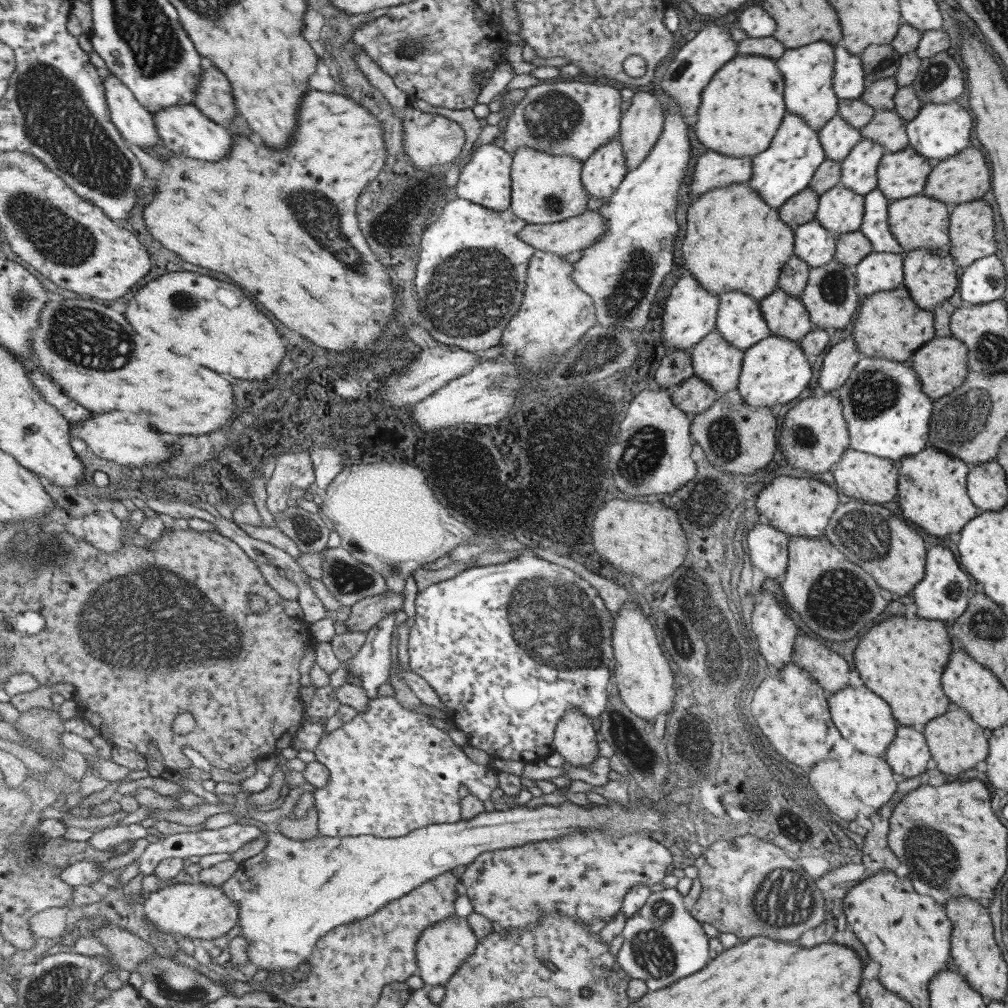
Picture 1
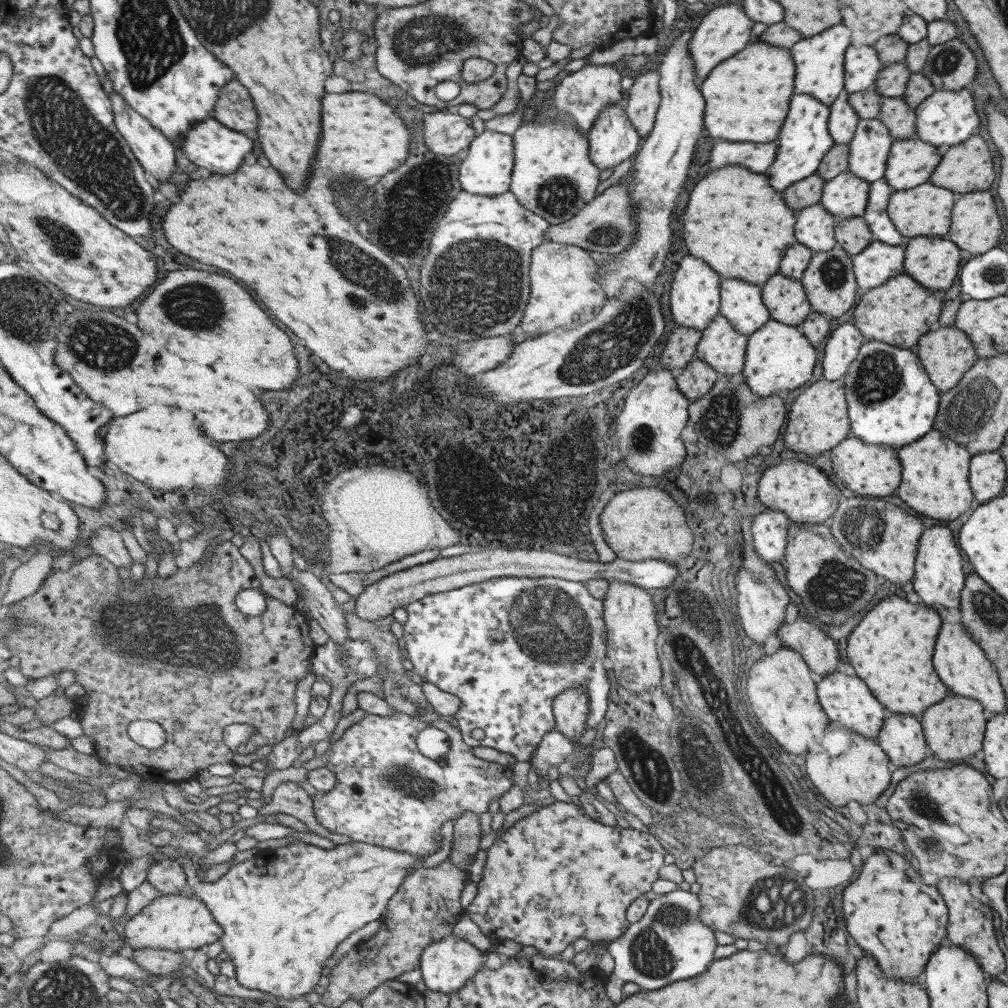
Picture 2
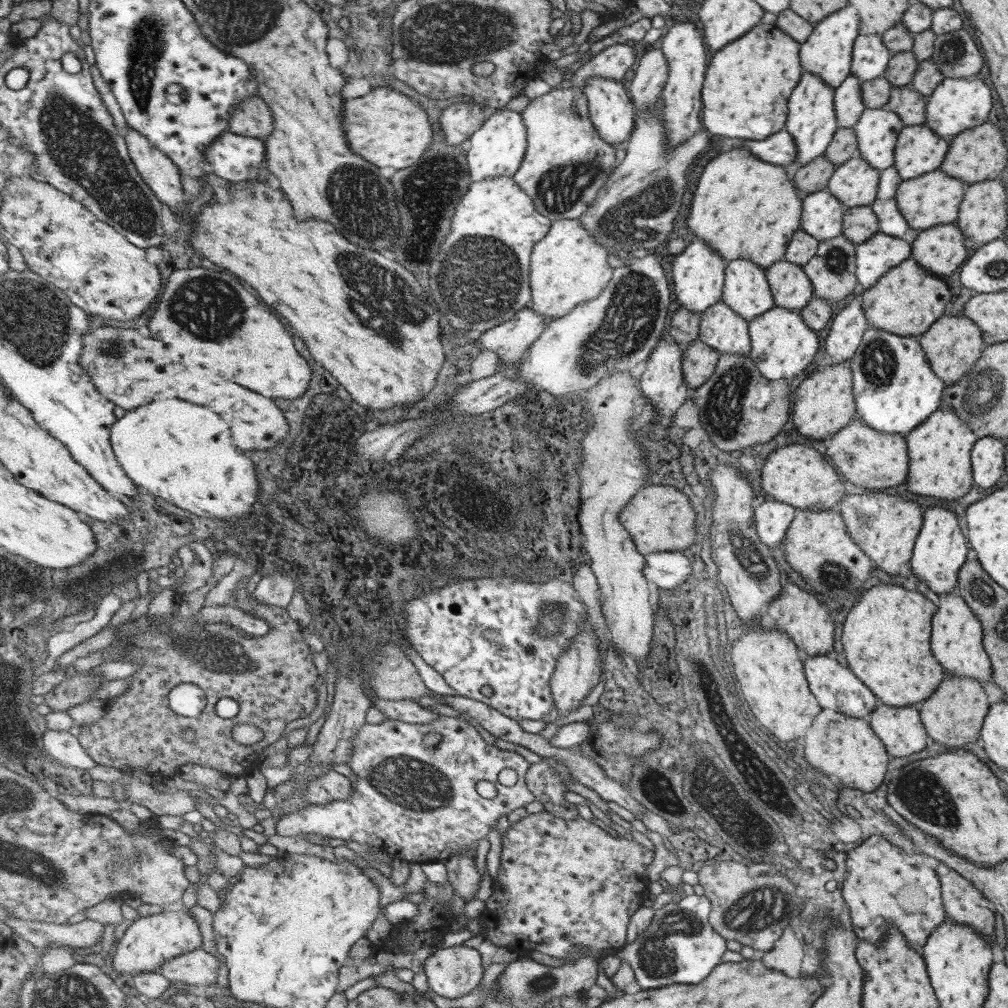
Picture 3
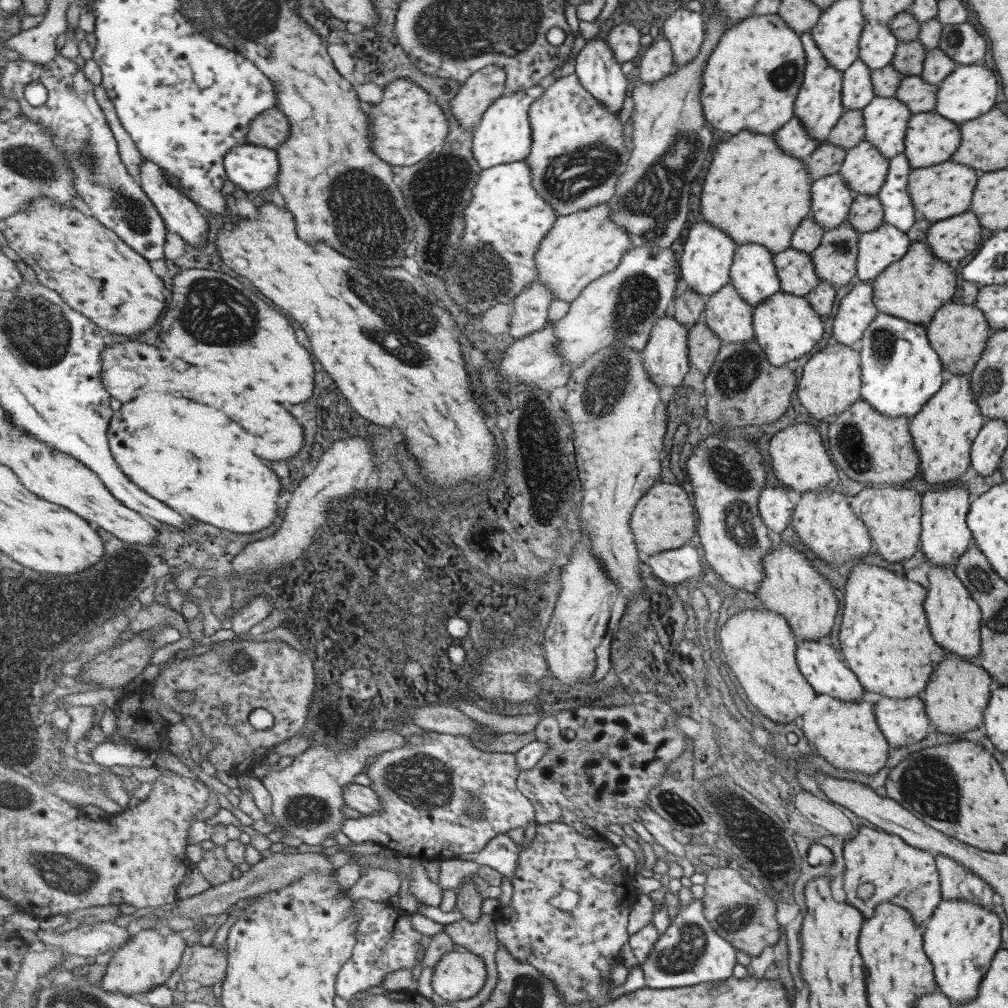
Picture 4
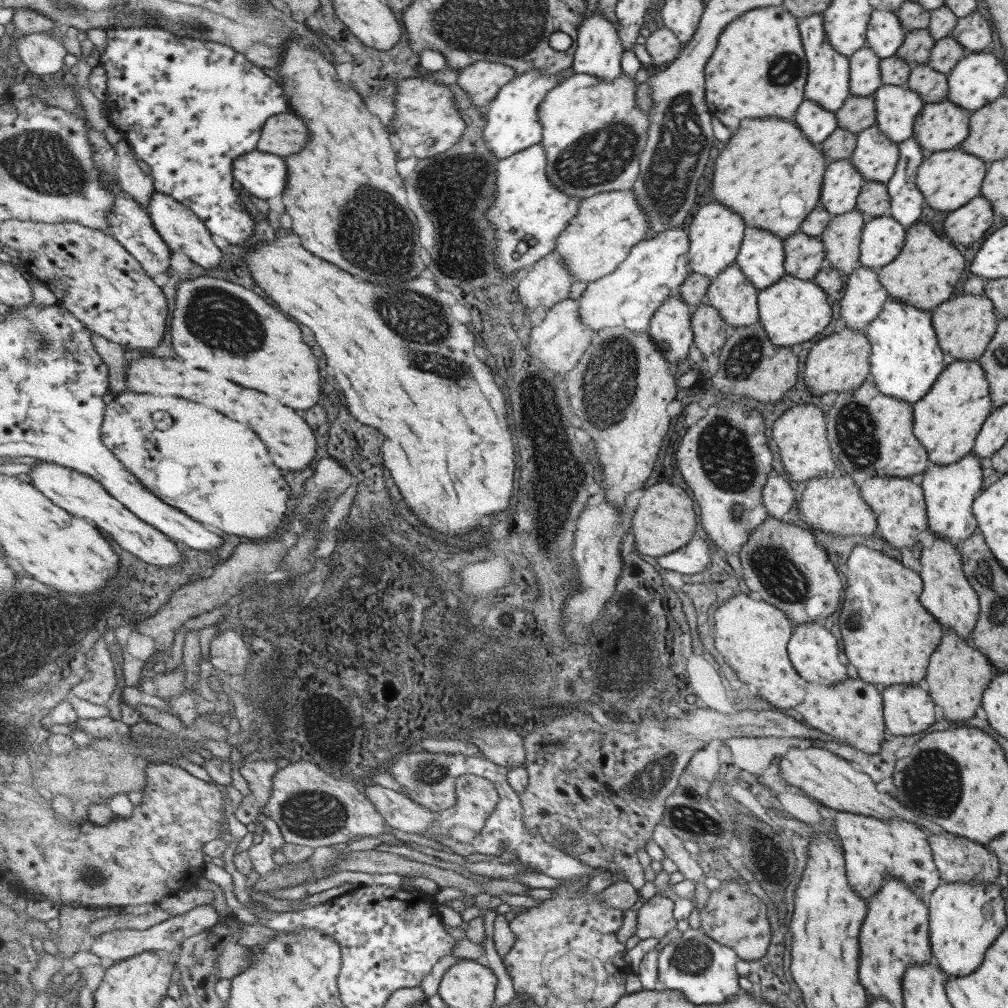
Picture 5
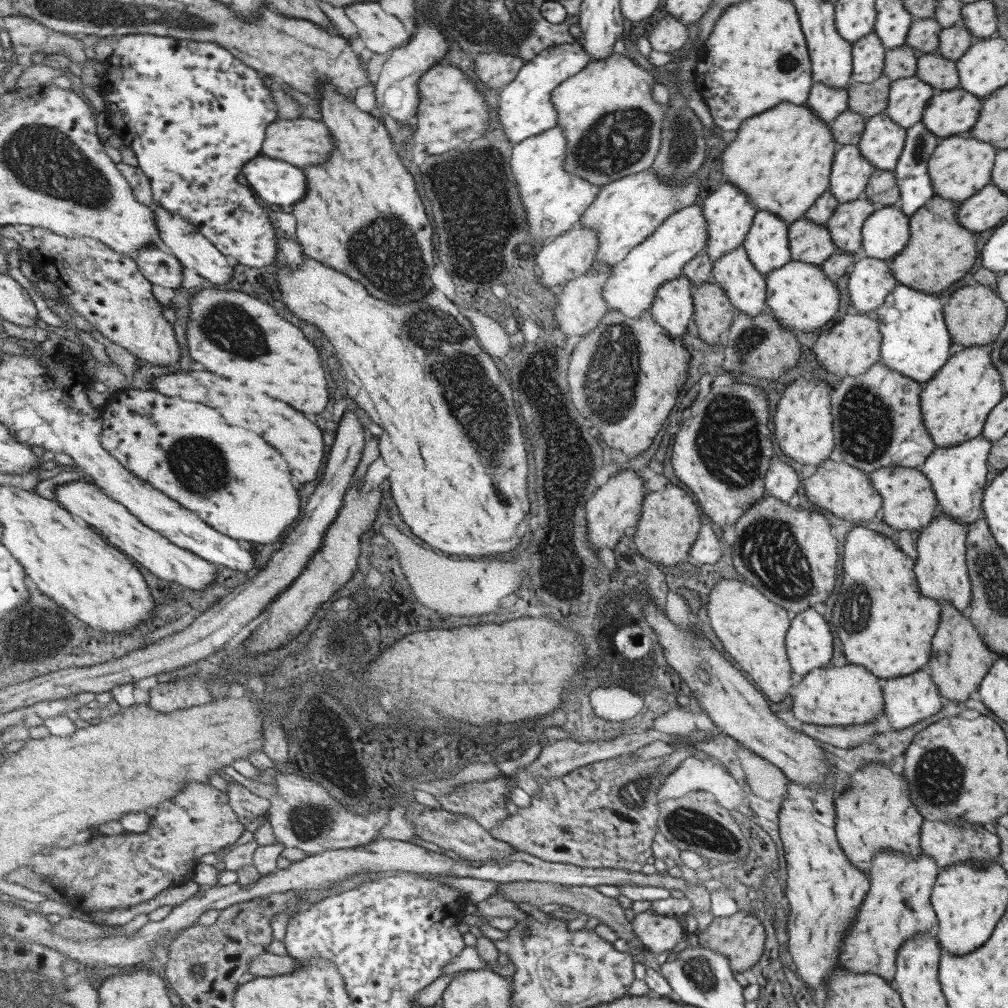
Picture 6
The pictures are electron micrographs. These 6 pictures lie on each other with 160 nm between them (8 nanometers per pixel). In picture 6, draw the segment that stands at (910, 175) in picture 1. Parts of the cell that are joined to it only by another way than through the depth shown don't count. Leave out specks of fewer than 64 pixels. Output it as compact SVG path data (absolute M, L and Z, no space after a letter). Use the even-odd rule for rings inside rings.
M956 87L931 96L920 122L940 139L969 131L974 125L982 100Z

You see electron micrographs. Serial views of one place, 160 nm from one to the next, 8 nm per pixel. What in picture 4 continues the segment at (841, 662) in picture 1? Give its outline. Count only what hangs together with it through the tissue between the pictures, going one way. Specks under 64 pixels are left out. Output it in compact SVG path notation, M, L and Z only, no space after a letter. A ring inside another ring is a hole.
M781 543L775 549L772 548L763 557L762 565L765 576L763 576L763 581L759 584L755 596L761 600L763 606L769 612L774 612L786 620L796 641L826 640L827 634L831 630L831 626L833 626L835 614L837 614L839 608L837 606L837 599L833 595L835 590L829 585L830 583L811 567L811 563L805 558L803 552L788 544Z

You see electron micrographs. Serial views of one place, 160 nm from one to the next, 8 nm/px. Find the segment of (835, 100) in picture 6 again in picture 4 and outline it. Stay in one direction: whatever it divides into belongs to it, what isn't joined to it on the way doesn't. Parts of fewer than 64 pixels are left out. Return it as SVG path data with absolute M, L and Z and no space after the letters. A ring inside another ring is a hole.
M795 117L788 120L771 135L782 152L802 161L821 144L818 140L808 136L804 126Z

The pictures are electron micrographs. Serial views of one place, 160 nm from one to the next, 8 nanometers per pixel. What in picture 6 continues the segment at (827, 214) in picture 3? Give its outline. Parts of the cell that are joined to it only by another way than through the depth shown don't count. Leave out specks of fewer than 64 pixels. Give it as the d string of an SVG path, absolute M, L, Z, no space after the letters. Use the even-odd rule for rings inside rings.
M857 145L839 146L833 155L828 191L838 204L862 196L874 168L863 159Z

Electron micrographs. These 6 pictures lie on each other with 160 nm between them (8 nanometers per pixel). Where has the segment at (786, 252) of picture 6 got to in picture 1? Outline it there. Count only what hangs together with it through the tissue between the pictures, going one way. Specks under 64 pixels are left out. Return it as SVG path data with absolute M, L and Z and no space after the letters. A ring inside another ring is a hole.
M732 290L719 295L718 300L715 329L735 348L746 351L752 344L770 335L761 306L753 297Z

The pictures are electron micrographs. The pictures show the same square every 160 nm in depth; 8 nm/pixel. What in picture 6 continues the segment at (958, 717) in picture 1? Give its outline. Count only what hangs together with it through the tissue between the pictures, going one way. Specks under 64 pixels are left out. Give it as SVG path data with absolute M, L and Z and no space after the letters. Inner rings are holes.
M941 602L940 619L935 636L931 639L931 656L926 664L931 682L938 688L938 693L947 700L963 702L976 690L981 679L987 674L994 663L995 654L989 652L975 629L969 624L968 617L961 616L953 606ZM947 652L947 658L945 658Z

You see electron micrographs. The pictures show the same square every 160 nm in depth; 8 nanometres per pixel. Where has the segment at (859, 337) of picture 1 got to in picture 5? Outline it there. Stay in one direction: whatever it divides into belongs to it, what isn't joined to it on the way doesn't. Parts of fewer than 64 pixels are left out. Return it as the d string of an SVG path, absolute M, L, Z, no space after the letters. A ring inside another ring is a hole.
M916 221L905 228L905 234L899 254L889 264L876 270L876 275L887 291L888 299L901 300L913 308L931 312L953 296L953 286L965 268L962 249L940 238L929 223Z

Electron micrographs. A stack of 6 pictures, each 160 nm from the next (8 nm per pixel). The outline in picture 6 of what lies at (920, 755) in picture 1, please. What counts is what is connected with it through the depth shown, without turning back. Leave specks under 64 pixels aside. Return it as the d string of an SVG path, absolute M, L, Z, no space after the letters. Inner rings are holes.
M920 669L907 676L885 679L885 686L881 689L884 702L882 712L885 714L887 724L893 730L901 730L917 722L923 722L939 712L942 707L941 695L938 693L938 688L931 682L926 669Z

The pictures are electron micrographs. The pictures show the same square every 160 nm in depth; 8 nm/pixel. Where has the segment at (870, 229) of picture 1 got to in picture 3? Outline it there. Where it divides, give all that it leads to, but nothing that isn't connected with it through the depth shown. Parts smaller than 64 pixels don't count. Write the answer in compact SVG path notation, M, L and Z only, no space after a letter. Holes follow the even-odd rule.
M894 166L881 171L876 195L870 204L871 210L877 217L878 232L895 238L901 238L908 228L895 202L896 188L901 181Z

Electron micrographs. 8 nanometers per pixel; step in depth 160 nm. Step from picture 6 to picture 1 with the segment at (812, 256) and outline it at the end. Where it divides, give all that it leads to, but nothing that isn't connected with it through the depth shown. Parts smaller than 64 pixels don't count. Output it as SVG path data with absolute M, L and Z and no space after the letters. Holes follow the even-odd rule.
M775 287L773 292L758 304L771 336L798 341L812 329L807 311L798 297L789 296L781 288Z

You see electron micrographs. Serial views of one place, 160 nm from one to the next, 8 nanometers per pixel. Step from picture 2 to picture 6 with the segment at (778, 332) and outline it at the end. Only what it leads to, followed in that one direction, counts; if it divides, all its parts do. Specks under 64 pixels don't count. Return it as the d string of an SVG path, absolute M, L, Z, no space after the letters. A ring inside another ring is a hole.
M789 260L781 268L768 272L766 279L766 310L782 328L801 330L804 334L823 326L838 310L839 293L820 269L820 265Z

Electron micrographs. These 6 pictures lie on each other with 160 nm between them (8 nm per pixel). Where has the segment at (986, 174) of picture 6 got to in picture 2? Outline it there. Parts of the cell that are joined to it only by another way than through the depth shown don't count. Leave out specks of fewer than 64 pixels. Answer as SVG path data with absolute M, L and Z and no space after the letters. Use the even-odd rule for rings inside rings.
M928 181L913 188L895 190L889 195L886 213L894 224L895 230L906 240L919 236L941 237L950 225L950 210L953 203L960 197L946 188L939 188Z

